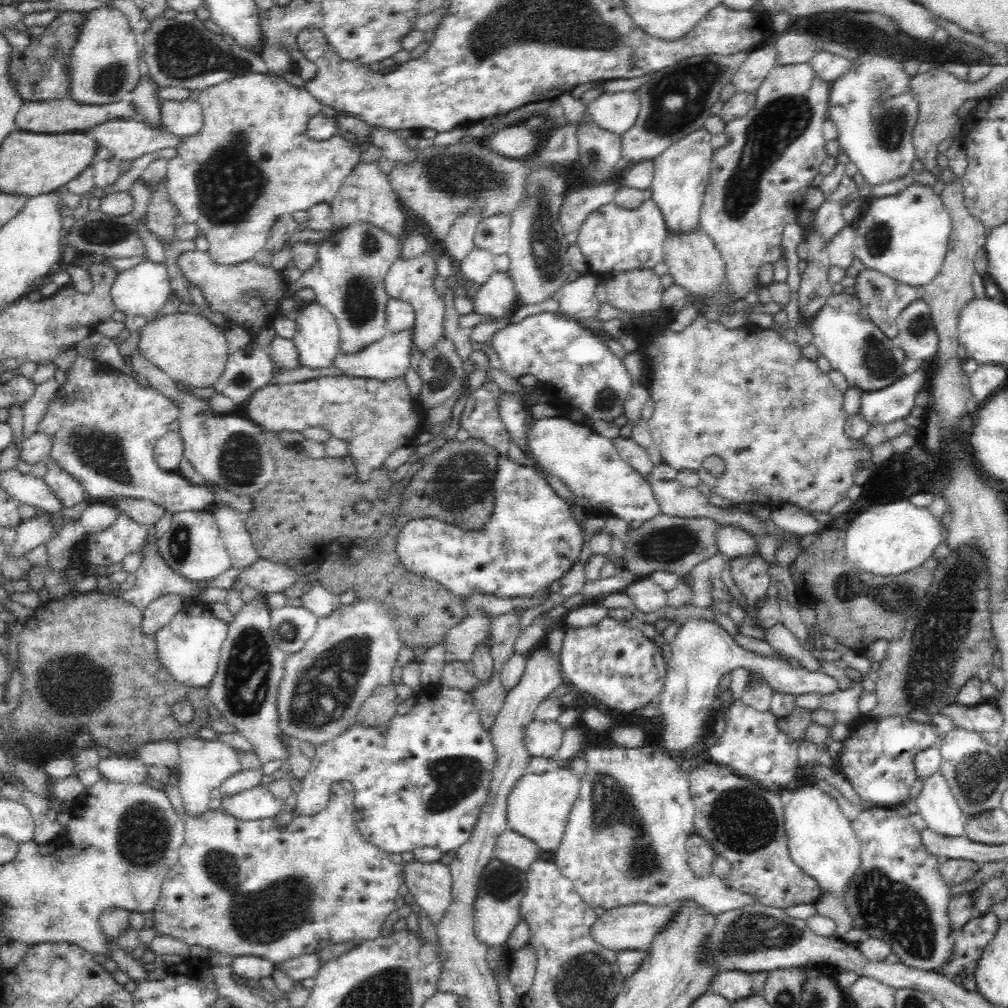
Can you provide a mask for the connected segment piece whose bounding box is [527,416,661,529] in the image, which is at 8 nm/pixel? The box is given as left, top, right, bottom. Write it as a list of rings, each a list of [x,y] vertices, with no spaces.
[[[566,416],[534,418],[527,435],[528,447],[532,449],[536,461],[540,461],[544,469],[560,477],[562,482],[574,491],[576,501],[580,506],[596,508],[604,514],[612,514],[612,517],[624,520],[632,529],[641,528],[648,520],[661,513],[649,482],[620,457],[609,438],[600,436],[584,424],[572,422]]]

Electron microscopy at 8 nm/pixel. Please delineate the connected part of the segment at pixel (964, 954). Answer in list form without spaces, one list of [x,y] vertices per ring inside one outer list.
[[[990,910],[979,917],[972,917],[962,928],[954,929],[954,954],[942,968],[942,974],[966,990],[976,991],[975,970],[984,948],[996,936],[998,926],[1000,921]]]

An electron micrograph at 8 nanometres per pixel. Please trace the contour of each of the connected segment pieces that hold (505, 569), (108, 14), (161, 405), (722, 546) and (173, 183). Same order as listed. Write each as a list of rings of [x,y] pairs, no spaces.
[[[499,453],[493,482],[495,502],[489,524],[479,532],[462,530],[440,520],[425,517],[410,520],[397,539],[397,554],[408,573],[438,582],[456,598],[468,598],[478,592],[501,598],[524,596],[528,599],[549,587],[578,562],[583,530],[569,507],[555,495],[550,485],[531,466],[518,465],[508,454]]]
[[[101,6],[85,13],[74,48],[68,59],[70,88],[65,92],[69,100],[102,105],[127,100],[141,84],[142,64],[136,33],[124,12],[118,8]]]
[[[77,356],[67,383],[55,392],[55,398],[37,428],[52,436],[52,454],[60,467],[66,469],[83,486],[90,498],[143,498],[176,513],[192,510],[208,511],[218,503],[214,493],[204,484],[195,485],[178,471],[164,471],[154,458],[154,446],[169,431],[169,424],[179,417],[179,408],[152,387],[143,387],[119,369],[106,369],[106,374],[94,374],[100,363]]]
[[[719,527],[717,544],[720,553],[729,559],[750,559],[760,555],[755,538],[740,528]]]
[[[251,73],[244,76],[236,76],[236,78],[227,80],[215,87],[202,90],[196,102],[202,108],[203,125],[196,134],[182,137],[182,144],[176,146],[178,150],[176,157],[168,161],[167,188],[172,203],[178,207],[178,214],[181,220],[196,224],[200,234],[208,239],[209,248],[207,251],[218,265],[233,265],[252,259],[258,251],[265,248],[270,229],[282,215],[292,215],[294,212],[300,212],[300,210],[307,211],[314,205],[324,202],[330,204],[336,198],[344,180],[353,172],[354,165],[361,158],[363,147],[352,141],[347,141],[340,132],[326,140],[310,138],[305,133],[308,122],[314,114],[320,112],[322,104],[305,87],[296,88],[296,86],[288,84],[286,80],[276,75]]]

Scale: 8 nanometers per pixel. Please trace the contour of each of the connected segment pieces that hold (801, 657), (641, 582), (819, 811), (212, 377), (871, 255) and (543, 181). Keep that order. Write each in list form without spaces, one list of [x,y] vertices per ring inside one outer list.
[[[778,622],[774,624],[774,626],[766,629],[765,634],[765,640],[770,646],[774,647],[779,654],[783,655],[784,658],[790,657],[800,661],[801,665],[808,671],[819,671],[819,660],[816,660],[816,658],[809,653],[809,650],[800,643],[800,640],[782,623]]]
[[[650,576],[640,577],[623,592],[632,599],[636,610],[644,614],[658,612],[667,606],[667,592],[658,588]]]
[[[814,783],[794,785],[792,800],[783,809],[787,849],[794,864],[818,883],[821,896],[835,894],[843,898],[860,868],[861,846],[856,833],[830,795]]]
[[[193,312],[163,315],[140,329],[137,353],[176,382],[181,380],[195,388],[212,387],[228,358],[224,331]]]
[[[916,184],[894,196],[872,197],[864,203],[860,216],[852,223],[855,232],[853,253],[865,268],[906,286],[923,287],[932,282],[942,268],[950,240],[951,222],[949,210],[930,187]]]
[[[540,166],[527,183],[528,198],[512,214],[509,228],[511,242],[507,252],[510,258],[508,273],[513,280],[517,307],[546,302],[546,299],[553,298],[569,282],[572,267],[566,250],[570,244],[559,221],[562,197],[566,193],[562,172],[556,168]]]

